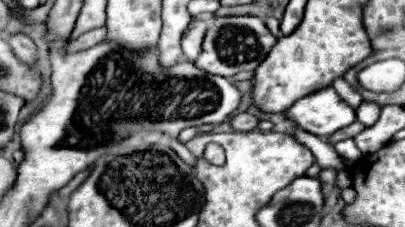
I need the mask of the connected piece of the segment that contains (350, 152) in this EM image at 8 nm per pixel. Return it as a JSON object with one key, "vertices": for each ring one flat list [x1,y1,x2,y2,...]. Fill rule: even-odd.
{"vertices":[[342,140,342,142,338,142,336,146,336,152,340,154,340,156,344,156,344,158,350,158,350,160,360,160,362,158,362,154,360,154,360,150,356,148,356,144,354,144,354,140]]}

